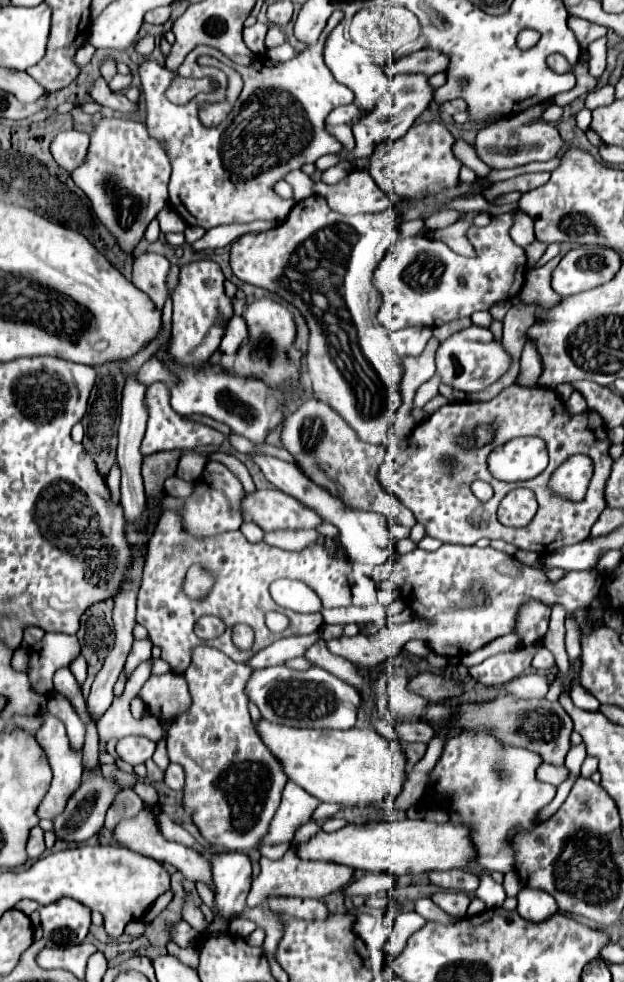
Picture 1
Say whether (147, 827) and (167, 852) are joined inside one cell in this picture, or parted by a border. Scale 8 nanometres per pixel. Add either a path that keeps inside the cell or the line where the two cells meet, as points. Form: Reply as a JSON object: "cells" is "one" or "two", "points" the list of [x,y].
{"cells":"one","points":[[149,845]]}

